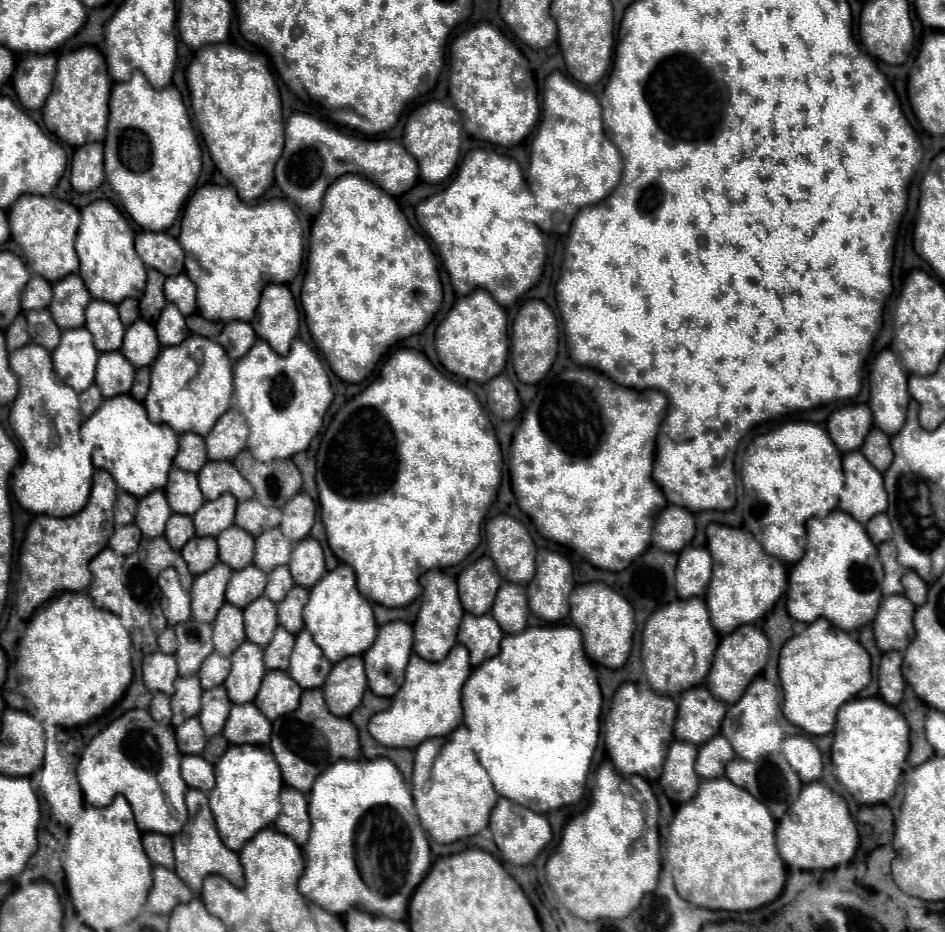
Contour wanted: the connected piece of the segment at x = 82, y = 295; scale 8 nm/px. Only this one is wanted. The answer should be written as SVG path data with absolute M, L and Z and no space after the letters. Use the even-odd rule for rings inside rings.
M72 273L52 285L52 303L48 307L52 319L60 329L76 329L84 325L84 311L92 301L80 275Z

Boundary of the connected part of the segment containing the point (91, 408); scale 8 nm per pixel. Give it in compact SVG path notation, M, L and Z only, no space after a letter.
M92 383L86 391L82 391L80 395L80 411L84 415L84 419L88 419L96 409L98 405L102 403L102 395L100 395L100 389L96 387L96 383Z

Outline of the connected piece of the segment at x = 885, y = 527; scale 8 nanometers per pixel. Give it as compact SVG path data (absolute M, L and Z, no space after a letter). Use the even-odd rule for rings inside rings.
M880 513L876 517L872 517L868 523L866 523L866 533L870 535L872 543L880 545L884 541L890 541L892 539L892 525L888 523L888 517L886 513Z

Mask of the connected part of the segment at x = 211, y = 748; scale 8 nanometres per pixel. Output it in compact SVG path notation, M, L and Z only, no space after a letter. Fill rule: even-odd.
M214 735L212 739L208 739L202 757L204 757L204 759L212 759L212 757L220 755L224 749L226 749L226 739L224 739L222 735Z

